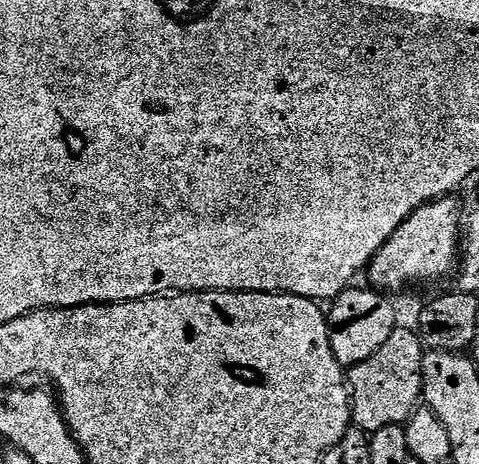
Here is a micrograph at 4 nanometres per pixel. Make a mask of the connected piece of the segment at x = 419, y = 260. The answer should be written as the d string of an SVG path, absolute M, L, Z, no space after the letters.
M455 195L443 196L440 200L423 204L406 222L402 222L402 226L398 226L398 230L394 230L386 246L382 246L382 250L378 250L376 257L368 263L367 283L373 289L400 292L411 280L440 280L457 271L462 211L456 199Z

